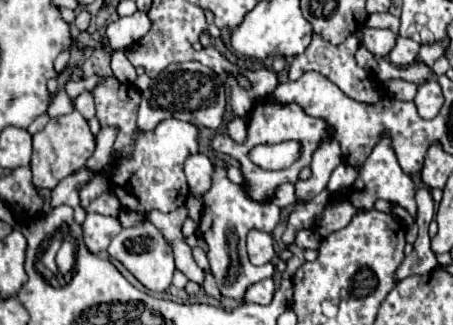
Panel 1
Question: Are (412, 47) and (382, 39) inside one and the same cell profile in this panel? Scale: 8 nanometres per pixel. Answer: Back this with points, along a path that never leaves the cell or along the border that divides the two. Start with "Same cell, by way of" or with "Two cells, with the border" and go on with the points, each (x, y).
Two cells, with the border (387, 58), (388, 54), (390, 53), (390, 50), (392, 50), (392, 48), (394, 48), (394, 46), (396, 45), (396, 35)

